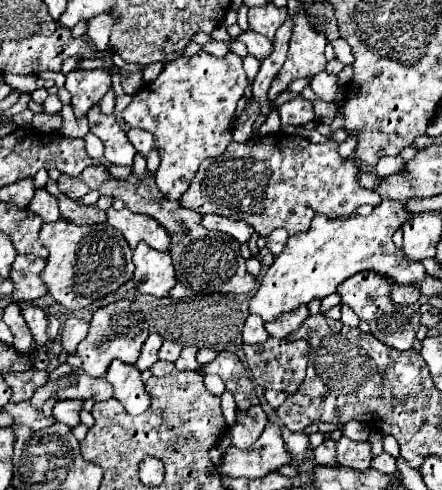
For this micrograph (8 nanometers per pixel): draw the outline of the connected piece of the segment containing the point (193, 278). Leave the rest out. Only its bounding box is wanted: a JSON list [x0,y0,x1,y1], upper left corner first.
[58,163,256,301]

